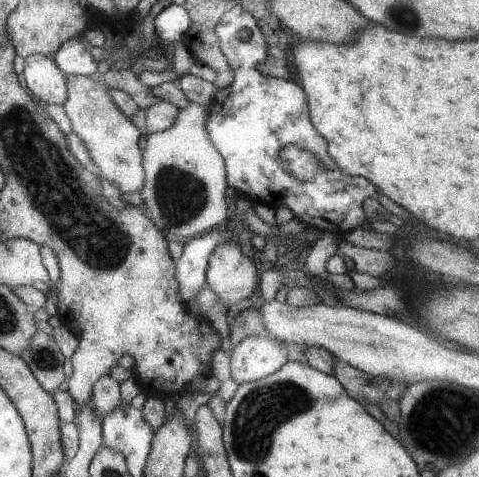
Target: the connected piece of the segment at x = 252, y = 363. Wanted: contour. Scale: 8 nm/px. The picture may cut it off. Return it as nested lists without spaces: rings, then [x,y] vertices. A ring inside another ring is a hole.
[[[248,335],[230,353],[230,375],[237,384],[253,382],[278,371],[288,360],[287,344],[270,336]]]

